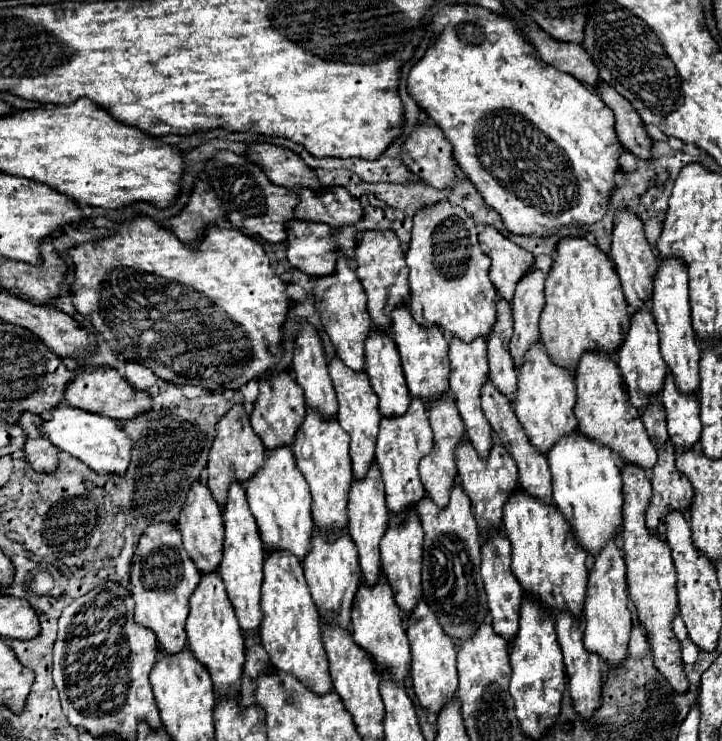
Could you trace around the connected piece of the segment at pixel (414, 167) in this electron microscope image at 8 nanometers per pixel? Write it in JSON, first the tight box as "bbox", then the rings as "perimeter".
{"bbox":[401,125,457,189],"perimeter":[[[417,125],[403,145],[401,157],[409,171],[435,189],[447,189],[455,183],[457,163],[451,151],[451,143],[433,125]]]}

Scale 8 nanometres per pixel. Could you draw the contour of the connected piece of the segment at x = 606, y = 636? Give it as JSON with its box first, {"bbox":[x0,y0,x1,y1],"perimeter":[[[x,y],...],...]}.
{"bbox":[583,541,631,667],"perimeter":[[[609,541],[607,547],[595,557],[595,565],[589,573],[587,585],[587,601],[585,601],[585,631],[583,641],[585,649],[597,653],[609,665],[619,667],[623,659],[627,659],[627,643],[631,635],[631,611],[629,611],[629,595],[625,581],[625,561],[619,553],[619,547]]]}

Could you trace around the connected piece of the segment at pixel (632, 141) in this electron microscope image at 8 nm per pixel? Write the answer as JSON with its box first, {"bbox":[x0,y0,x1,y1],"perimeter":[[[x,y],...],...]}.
{"bbox":[597,83,653,159],"perimeter":[[[601,83],[597,87],[597,93],[603,103],[615,113],[615,131],[621,145],[639,159],[651,159],[653,139],[645,131],[643,121],[639,119],[639,113],[631,107],[631,103],[627,103],[627,99],[623,99],[615,89],[607,87],[607,83]]]}

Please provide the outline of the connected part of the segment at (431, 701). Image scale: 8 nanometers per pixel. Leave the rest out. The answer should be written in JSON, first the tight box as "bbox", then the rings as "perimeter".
{"bbox":[407,601,457,715],"perimeter":[[[419,601],[415,611],[407,619],[407,637],[411,643],[411,677],[413,677],[413,689],[421,703],[421,707],[427,713],[439,715],[443,705],[455,697],[457,691],[457,649],[455,643],[443,633],[437,617],[427,607],[425,601]]]}

